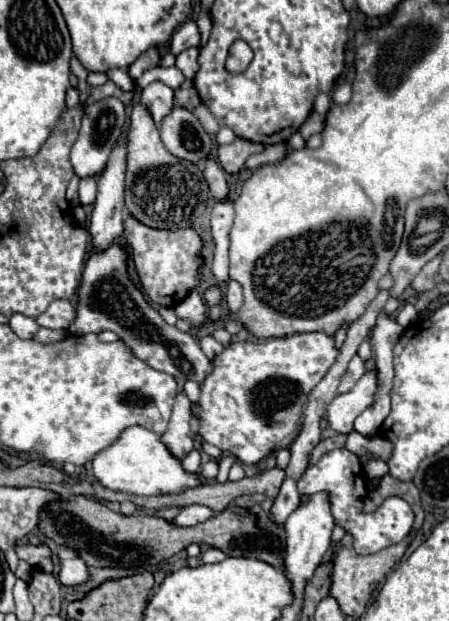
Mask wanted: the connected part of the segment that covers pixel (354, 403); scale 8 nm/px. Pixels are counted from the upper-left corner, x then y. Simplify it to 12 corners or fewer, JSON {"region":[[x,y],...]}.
{"region":[[376,371],[326,407],[336,433],[352,433],[354,419],[372,405]]}

